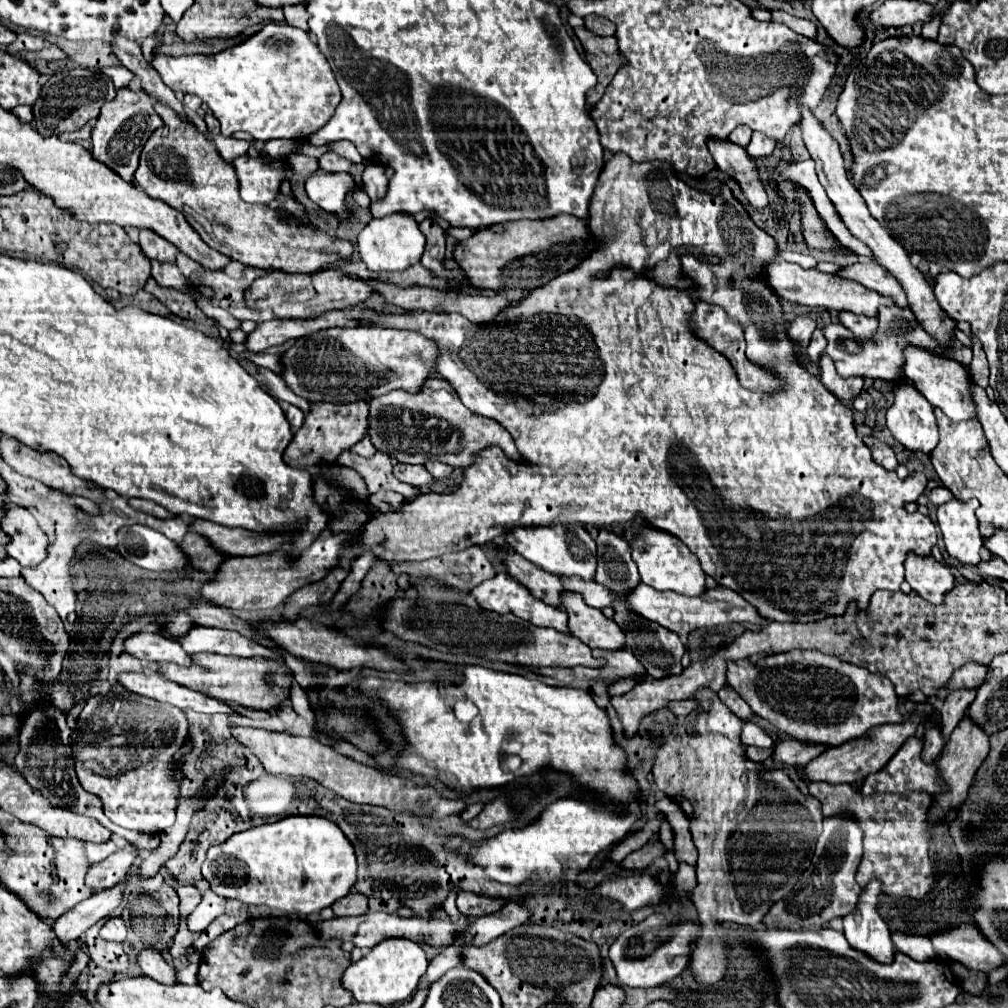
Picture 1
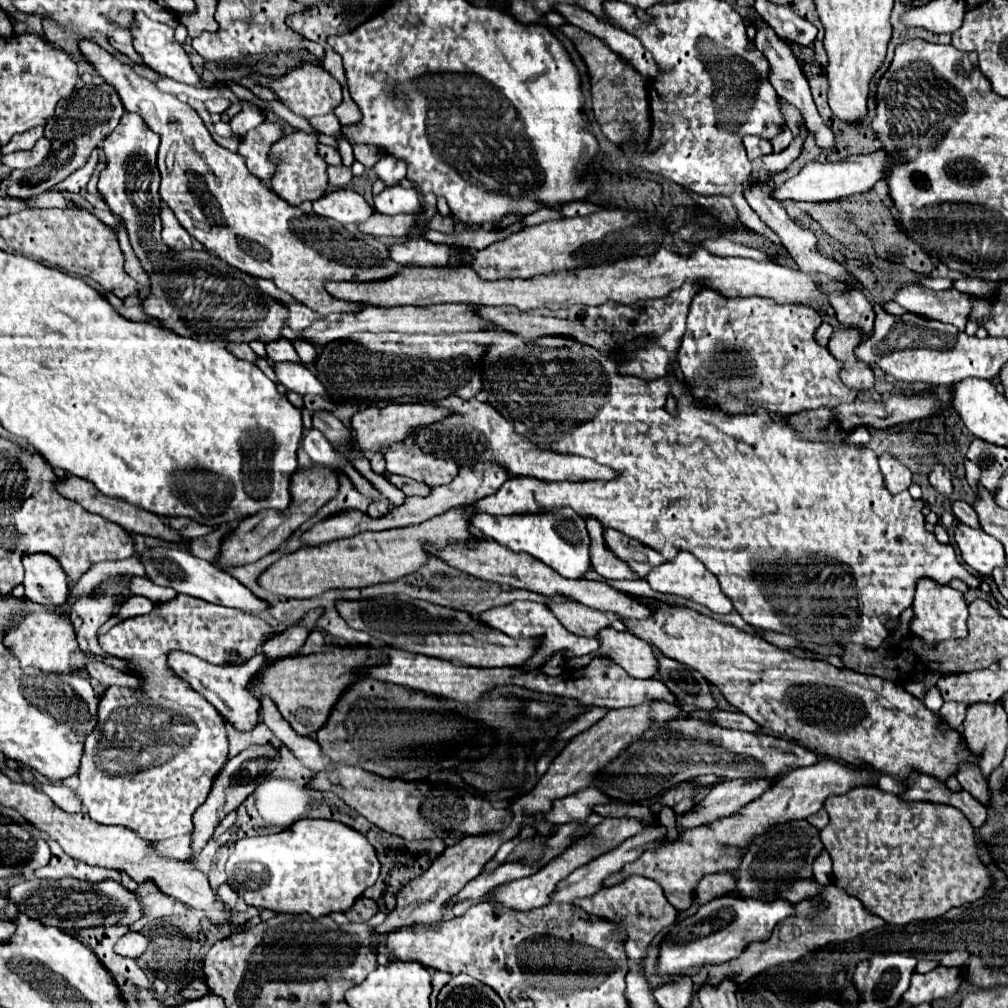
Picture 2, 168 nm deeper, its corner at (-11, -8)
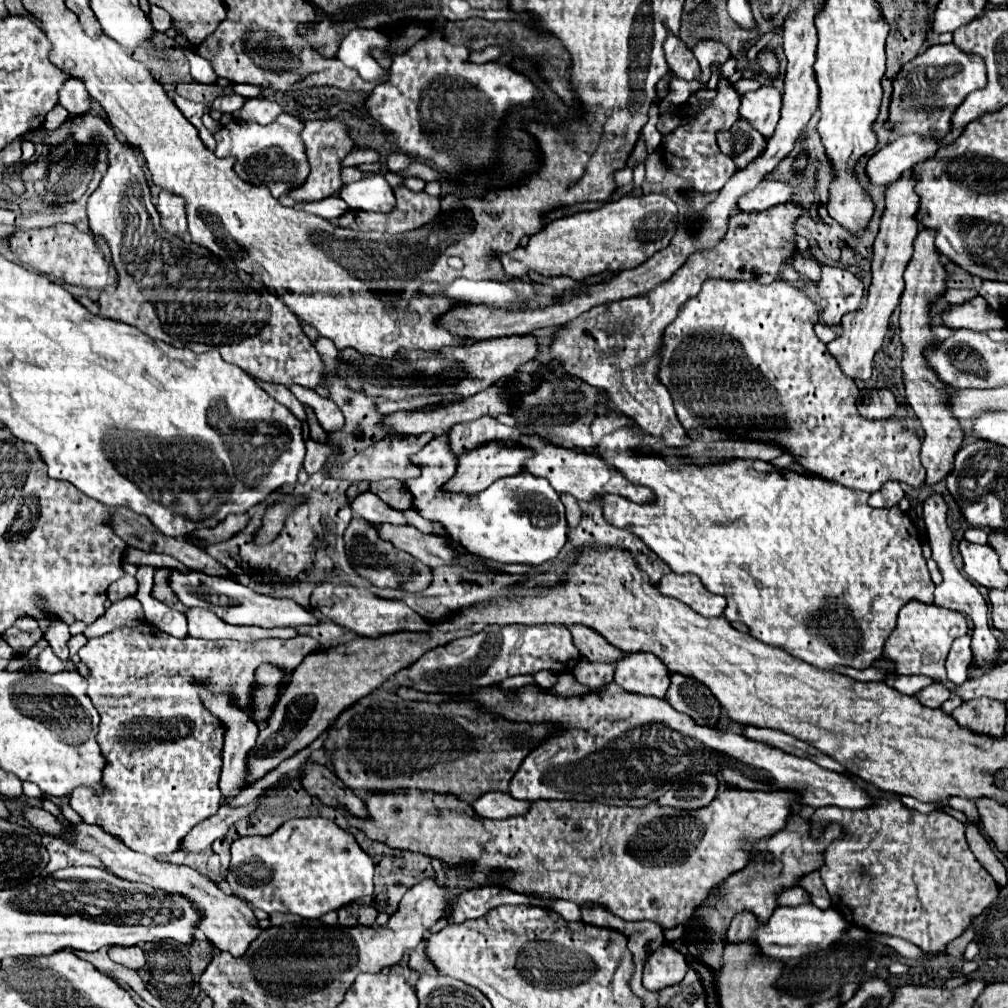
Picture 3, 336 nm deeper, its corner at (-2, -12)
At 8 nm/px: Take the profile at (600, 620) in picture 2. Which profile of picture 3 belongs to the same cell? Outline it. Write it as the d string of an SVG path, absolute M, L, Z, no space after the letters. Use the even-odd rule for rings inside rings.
M571 625L569 631L583 659L591 663L619 663L619 659L623 659L623 651L609 645L599 633L589 631L589 627Z

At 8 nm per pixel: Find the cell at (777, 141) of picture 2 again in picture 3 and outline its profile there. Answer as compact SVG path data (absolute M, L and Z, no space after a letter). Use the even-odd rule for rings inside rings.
M761 85L757 91L749 91L741 97L741 117L749 119L751 125L765 137L771 137L779 121L781 91L773 85Z

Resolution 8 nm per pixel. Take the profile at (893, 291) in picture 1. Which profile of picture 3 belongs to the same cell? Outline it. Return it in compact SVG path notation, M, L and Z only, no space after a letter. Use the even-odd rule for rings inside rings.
M975 297L965 305L951 305L951 309L943 315L943 321L951 329L971 329L971 331L989 331L989 329L1005 329L1005 315L999 311L989 311L989 305L983 297Z

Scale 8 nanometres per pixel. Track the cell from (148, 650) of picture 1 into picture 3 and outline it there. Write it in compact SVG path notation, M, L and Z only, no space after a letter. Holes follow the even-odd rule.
M195 683L195 691L203 697L205 707L219 717L219 721L227 727L227 737L225 737L225 747L223 747L223 771L221 771L221 779L219 779L219 789L223 793L223 797L227 801L231 801L233 797L237 797L241 793L241 789L247 787L247 775L249 775L249 767L247 767L247 755L251 751L251 747L255 747L255 739L257 739L257 723L253 719L249 719L245 715L245 711L239 711L237 707L233 707L227 699L227 695L213 695L205 685Z

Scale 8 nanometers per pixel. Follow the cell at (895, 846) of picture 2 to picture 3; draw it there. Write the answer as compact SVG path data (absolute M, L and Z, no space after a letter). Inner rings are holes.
M877 799L879 803L875 807L869 807L869 809L859 809L859 811L845 811L845 809L837 809L837 807L823 807L823 809L815 809L813 815L811 815L811 823L813 823L813 835L817 837L819 831L823 831L829 823L839 823L841 827L845 827L845 835L843 839L837 839L833 841L827 851L825 851L825 863L821 867L821 879L831 895L831 907L835 911L839 911L849 925L855 925L855 927L861 927L861 929L869 929L873 933L879 933L879 935L893 935L893 937L901 937L901 939L907 939L911 943L915 943L925 957L935 957L935 955L941 955L945 953L945 947L957 939L959 935L963 935L967 931L967 927L971 925L971 919L975 919L977 915L981 915L999 895L999 885L991 879L991 875L987 873L987 869L975 859L975 855L971 853L969 845L967 845L967 839L965 839L965 825L961 821L957 821L955 817L943 813L943 811L933 811L929 815L923 815L919 811L913 811L913 809L907 809L905 805L901 805L899 799Z

